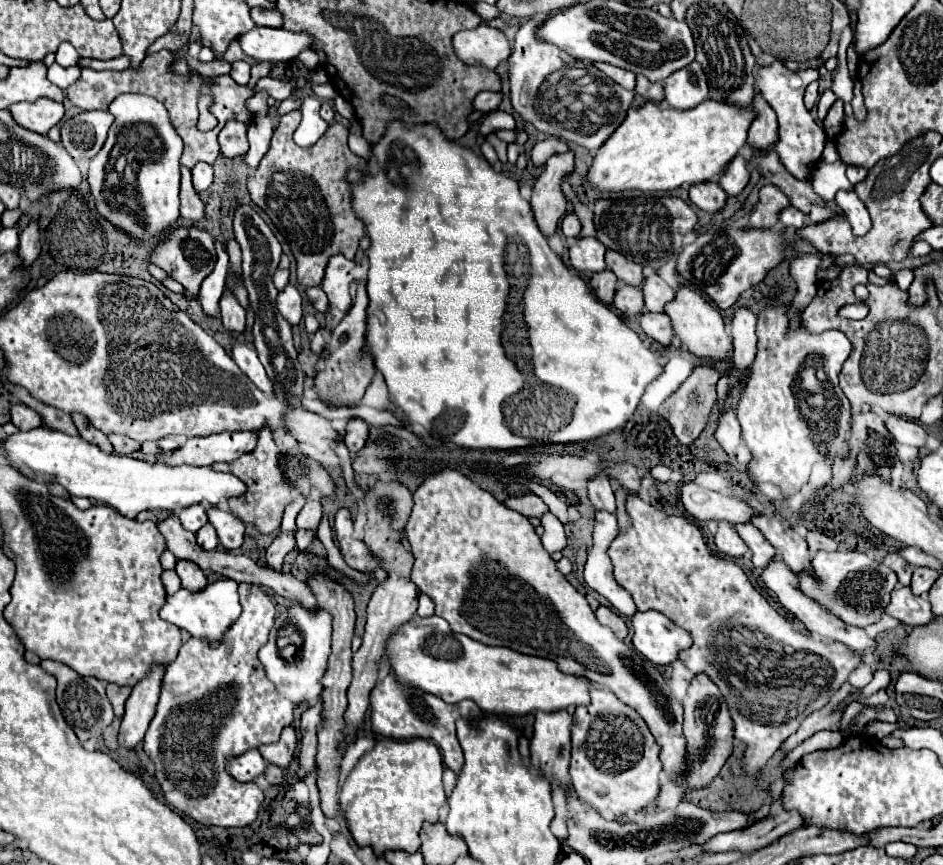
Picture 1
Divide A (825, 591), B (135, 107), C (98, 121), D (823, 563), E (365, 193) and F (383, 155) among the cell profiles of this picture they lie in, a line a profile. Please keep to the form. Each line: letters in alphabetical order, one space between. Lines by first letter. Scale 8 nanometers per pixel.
A D
B
C
E F

